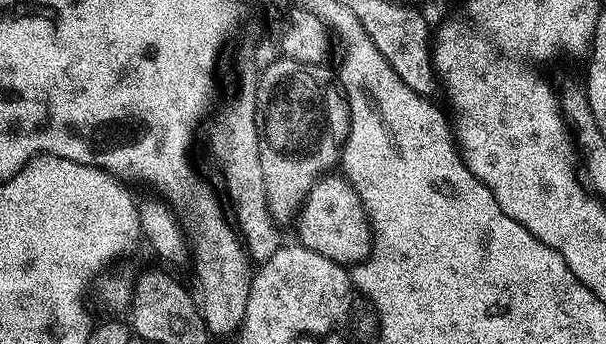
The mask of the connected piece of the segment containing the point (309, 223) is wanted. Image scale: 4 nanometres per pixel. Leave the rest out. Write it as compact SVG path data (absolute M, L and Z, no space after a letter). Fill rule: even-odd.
M323 177L310 191L302 206L298 223L297 242L303 247L328 257L333 263L356 265L370 254L372 236L366 222L366 211L362 208L358 194L345 177Z

